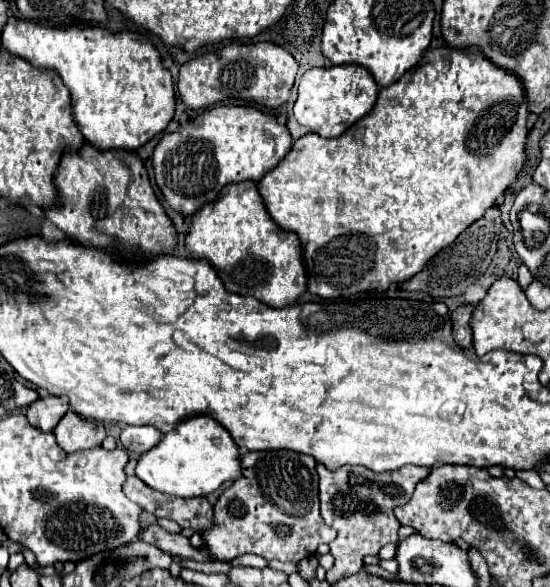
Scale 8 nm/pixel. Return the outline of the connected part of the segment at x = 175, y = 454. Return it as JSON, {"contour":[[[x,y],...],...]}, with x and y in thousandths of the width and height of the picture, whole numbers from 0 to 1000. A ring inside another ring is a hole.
{"contour":[[[351,709],[344,716],[333,716],[304,739],[293,739],[285,729],[275,726],[227,726],[216,750],[235,770],[264,770],[249,787],[249,811],[278,835],[311,845],[376,845],[398,835],[405,821],[424,821],[438,811],[435,763],[420,750],[420,739],[384,709]]]}

